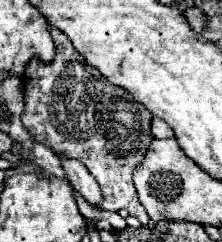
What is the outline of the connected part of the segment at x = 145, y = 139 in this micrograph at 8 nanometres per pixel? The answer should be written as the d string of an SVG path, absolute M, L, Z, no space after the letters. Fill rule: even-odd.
M50 28L50 34L56 44L54 60L44 64L32 58L24 72L24 126L34 134L36 142L80 160L90 170L102 190L102 200L98 202L100 210L118 212L124 208L130 216L146 224L148 214L138 200L132 174L154 140L150 132L152 114L136 102L128 90L110 84L90 66L64 32Z

